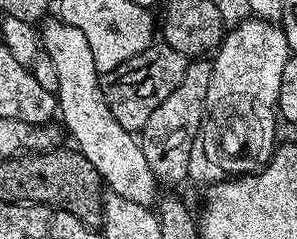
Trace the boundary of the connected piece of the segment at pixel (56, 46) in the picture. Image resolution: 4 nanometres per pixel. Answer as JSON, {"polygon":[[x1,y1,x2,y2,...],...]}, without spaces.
{"polygon":[[60,18,47,19,40,28,40,48,52,63,56,65,56,74,60,77,58,112,61,127,70,131,73,147,96,166,102,175,103,185,113,195,128,198,130,202,153,205,160,196,160,185,148,167,148,158,144,158,144,150,130,132,112,114,110,104,102,93,103,81,96,70,96,62,92,62,92,50,88,46,88,38,76,30,76,26,66,24]]}

